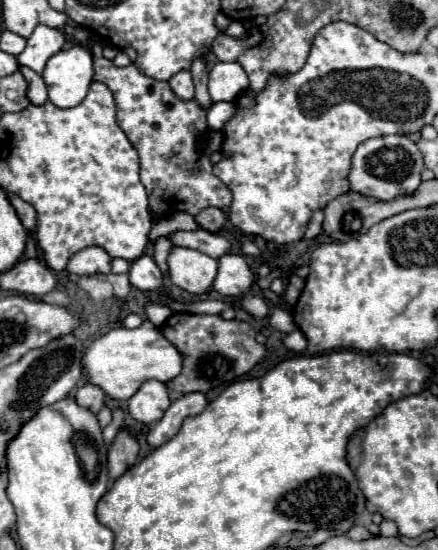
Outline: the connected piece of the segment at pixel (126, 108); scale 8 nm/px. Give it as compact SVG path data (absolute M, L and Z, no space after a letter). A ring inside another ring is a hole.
M100 46L94 48L94 80L104 82L114 94L118 126L140 156L140 182L148 192L154 220L166 218L174 212L196 216L208 206L230 208L232 192L214 176L210 162L210 154L222 150L224 134L208 128L208 108L202 108L196 100L182 102L168 82L144 76L134 64L126 68L114 66L114 62L102 56ZM202 140L206 140L206 146L198 154L198 144Z

